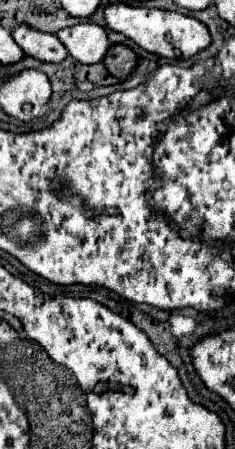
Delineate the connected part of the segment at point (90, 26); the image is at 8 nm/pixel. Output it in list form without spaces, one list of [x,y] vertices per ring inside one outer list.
[[[81,22],[75,26],[67,26],[57,32],[57,38],[67,48],[69,56],[73,56],[81,64],[97,64],[103,60],[111,42],[103,26],[93,22]]]

